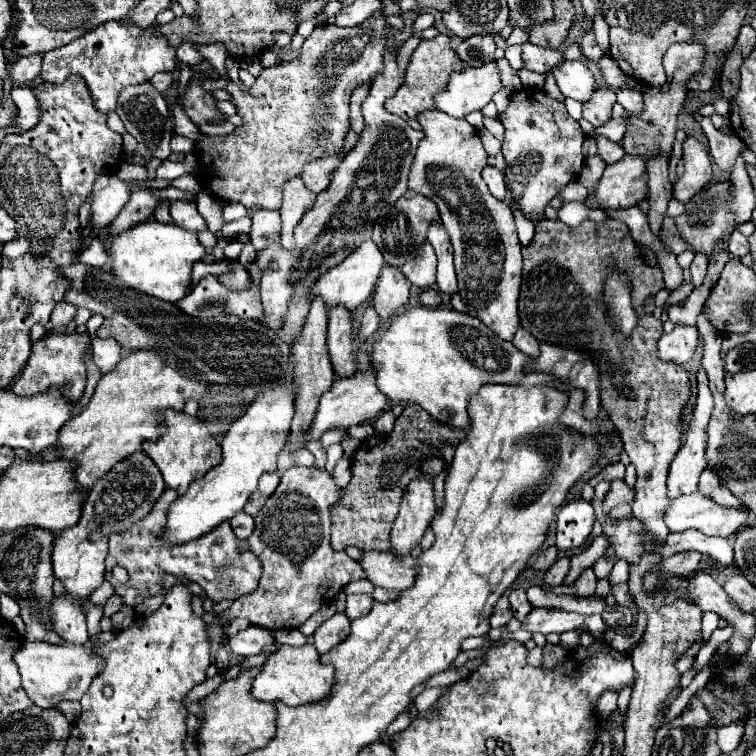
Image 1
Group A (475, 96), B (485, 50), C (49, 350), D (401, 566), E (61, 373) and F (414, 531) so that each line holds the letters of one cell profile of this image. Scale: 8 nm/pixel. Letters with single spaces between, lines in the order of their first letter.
A
B
C E
D
F

